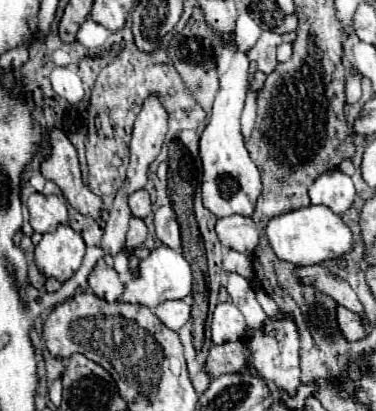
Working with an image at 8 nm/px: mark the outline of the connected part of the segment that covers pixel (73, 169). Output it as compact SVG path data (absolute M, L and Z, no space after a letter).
M49 126L47 130L51 152L41 160L41 174L61 188L63 196L75 210L97 220L101 216L103 202L83 182L75 146L57 128Z

